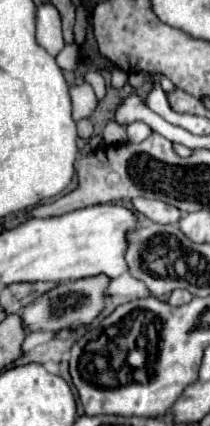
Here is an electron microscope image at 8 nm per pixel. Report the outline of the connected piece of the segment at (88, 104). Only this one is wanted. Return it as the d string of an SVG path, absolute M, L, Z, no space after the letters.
M84 84L84 90L70 90L70 98L72 98L72 108L74 108L72 116L76 122L82 118L90 118L98 106L98 98L90 84Z

